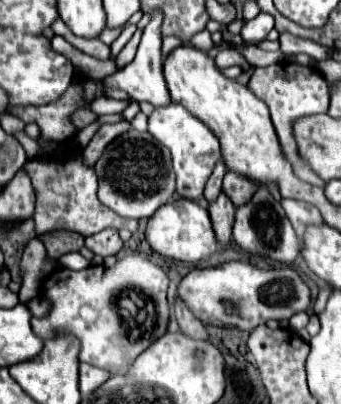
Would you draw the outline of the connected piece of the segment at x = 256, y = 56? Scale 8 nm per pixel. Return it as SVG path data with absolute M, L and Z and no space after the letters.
M249 44L247 48L243 50L237 50L251 66L269 66L269 64L277 64L281 60L285 60L285 54L281 50L277 52L267 52L267 50L261 50L259 46L253 46Z

